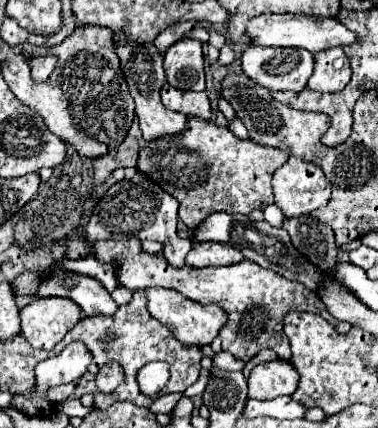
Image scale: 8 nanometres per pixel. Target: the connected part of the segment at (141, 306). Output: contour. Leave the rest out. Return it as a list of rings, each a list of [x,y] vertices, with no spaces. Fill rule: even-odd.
[[[136,291],[133,294],[132,300],[126,305],[120,305],[116,315],[94,315],[94,317],[82,317],[70,331],[68,335],[54,347],[54,355],[58,355],[66,345],[70,345],[72,341],[80,341],[86,345],[86,349],[92,353],[92,363],[88,365],[86,373],[68,383],[68,385],[58,385],[58,387],[52,387],[46,391],[46,399],[52,401],[52,403],[60,403],[68,397],[74,397],[74,399],[80,399],[82,395],[86,393],[92,393],[94,395],[94,407],[96,409],[108,409],[112,403],[116,401],[132,401],[140,407],[148,407],[152,405],[152,397],[146,397],[138,391],[138,383],[136,383],[136,373],[142,365],[158,359],[158,361],[166,361],[170,363],[170,383],[166,383],[166,387],[158,393],[158,395],[166,395],[166,393],[176,393],[176,391],[184,391],[188,385],[196,383],[198,375],[200,375],[200,359],[202,359],[202,351],[200,347],[196,345],[184,345],[180,343],[172,331],[168,331],[168,327],[164,327],[160,321],[156,321],[150,313],[148,313],[147,297],[144,291]],[[110,361],[116,361],[122,369],[124,369],[124,383],[114,389],[112,393],[102,393],[98,391],[96,387],[96,375],[98,371],[110,363]]]

